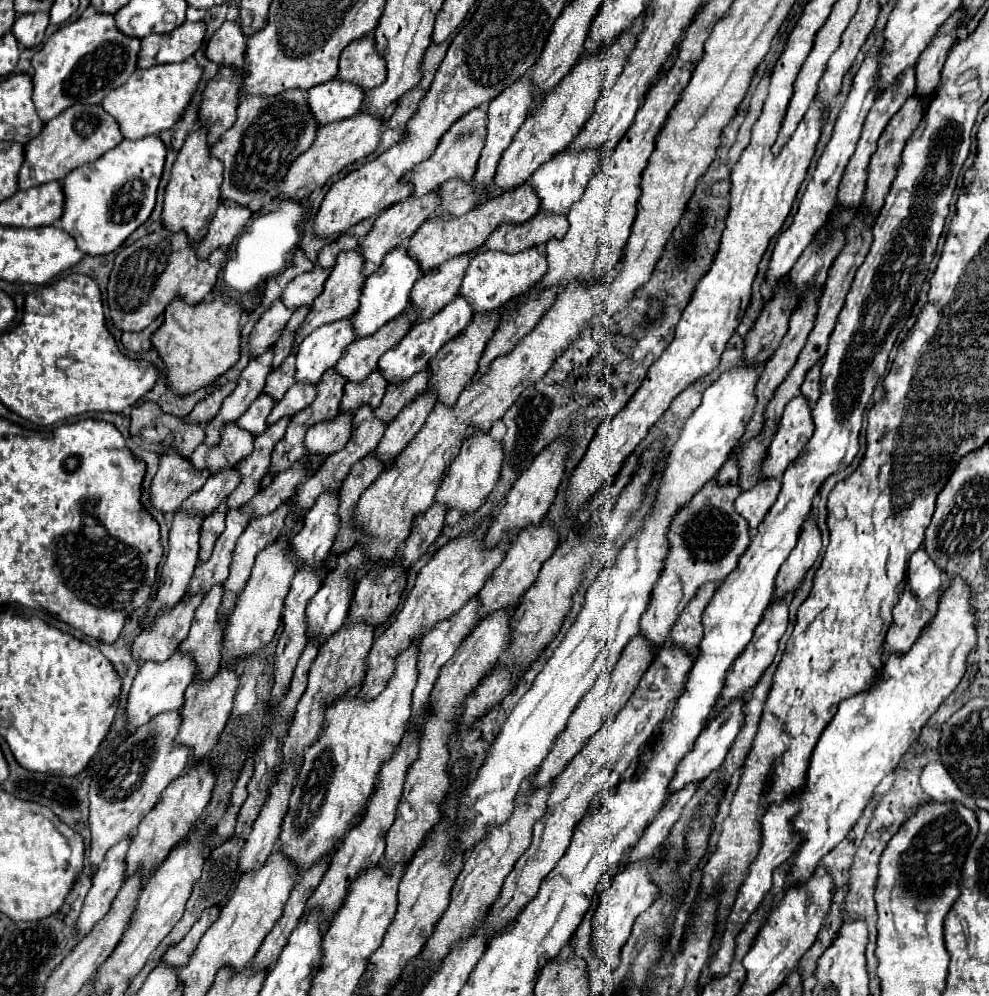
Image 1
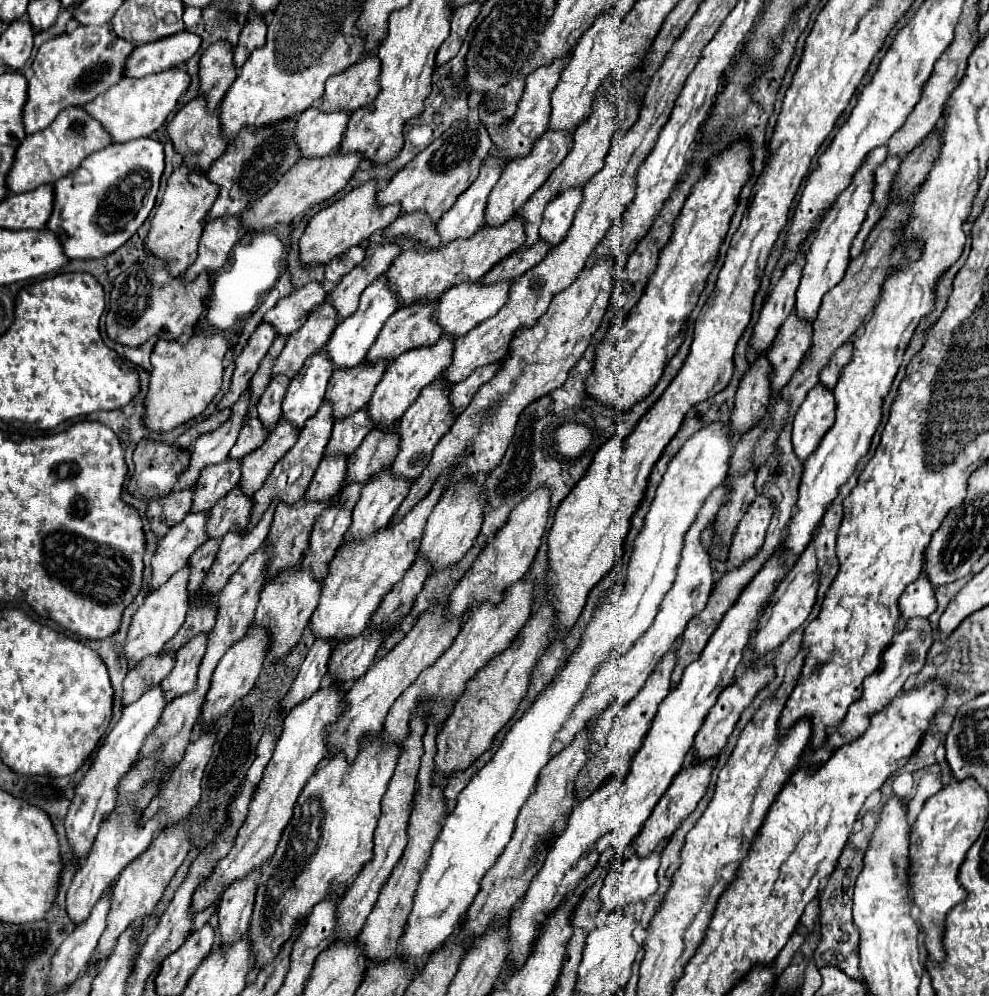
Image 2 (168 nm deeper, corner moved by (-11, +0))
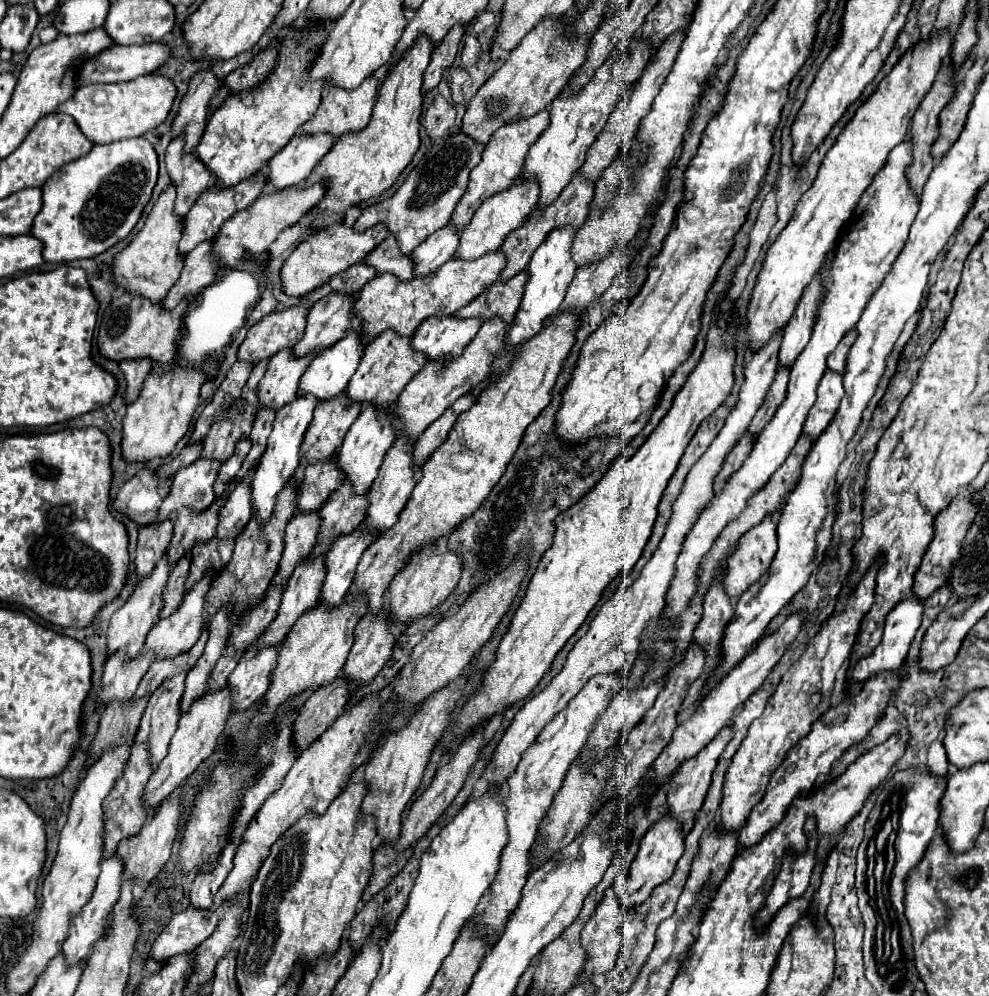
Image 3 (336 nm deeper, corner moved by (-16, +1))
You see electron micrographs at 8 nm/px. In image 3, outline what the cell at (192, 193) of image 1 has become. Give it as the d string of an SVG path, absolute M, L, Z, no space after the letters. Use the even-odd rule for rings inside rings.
M168 187L154 203L140 233L128 243L128 247L124 247L114 257L112 263L112 281L116 283L116 287L122 287L126 293L132 295L146 297L152 303L164 301L166 293L180 277L180 269L184 265L184 259L178 255L178 241L182 237L184 221L172 213L174 199L176 199L176 189Z

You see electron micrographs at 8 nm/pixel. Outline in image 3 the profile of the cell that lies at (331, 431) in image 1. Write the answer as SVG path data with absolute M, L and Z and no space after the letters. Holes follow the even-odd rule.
M308 513L306 517L298 515L296 519L290 519L286 527L284 553L278 567L278 573L280 577L284 577L284 581L292 577L292 569L296 569L296 561L300 561L300 557L304 557L308 549L312 549L316 541L316 531L318 531L318 513Z

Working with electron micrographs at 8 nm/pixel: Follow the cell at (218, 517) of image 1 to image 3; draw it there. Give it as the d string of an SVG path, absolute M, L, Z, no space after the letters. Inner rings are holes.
M184 557L180 559L180 563L174 567L174 571L170 573L168 577L168 583L164 587L164 593L162 593L162 609L160 609L160 615L158 619L164 619L168 617L184 599L184 581L188 577L188 571L190 571L190 559Z

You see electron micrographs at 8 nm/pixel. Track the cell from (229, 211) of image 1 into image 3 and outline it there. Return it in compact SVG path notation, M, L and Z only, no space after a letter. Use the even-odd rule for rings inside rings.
M212 241L200 243L184 259L184 269L180 279L168 291L162 301L162 309L174 309L182 299L196 299L204 287L208 287L216 277L216 257L212 255Z

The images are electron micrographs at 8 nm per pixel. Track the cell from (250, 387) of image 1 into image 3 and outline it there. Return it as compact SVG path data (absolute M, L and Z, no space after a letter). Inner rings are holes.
M200 459L180 469L172 479L172 489L168 497L162 501L156 521L166 521L172 513L176 513L182 507L200 511L212 505L212 501L216 499L214 481L218 469L220 463L214 459Z

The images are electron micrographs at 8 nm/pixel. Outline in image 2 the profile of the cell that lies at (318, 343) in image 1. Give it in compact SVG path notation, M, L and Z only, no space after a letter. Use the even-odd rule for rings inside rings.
M323 348L317 350L317 354L311 354L311 358L307 358L303 370L299 370L299 374L293 378L283 398L283 418L291 420L301 428L305 420L311 418L323 402L327 382L335 370L331 366L331 360L327 360L325 352L327 350Z

